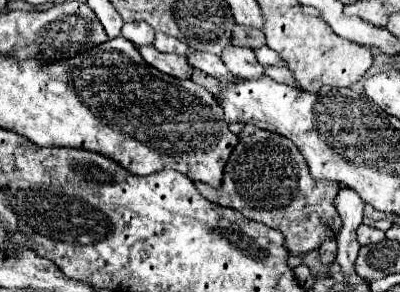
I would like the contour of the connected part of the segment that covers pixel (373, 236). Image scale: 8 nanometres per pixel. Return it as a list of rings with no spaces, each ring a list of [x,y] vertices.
[[[360,225],[358,227],[358,243],[360,245],[370,245],[370,243],[380,243],[384,239],[384,231],[370,227],[370,225]]]

